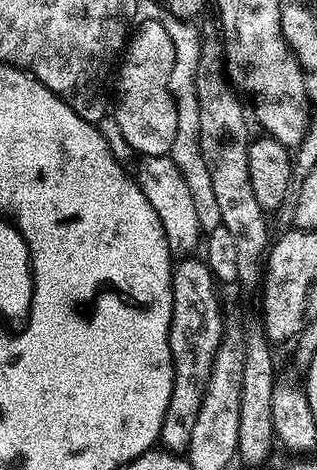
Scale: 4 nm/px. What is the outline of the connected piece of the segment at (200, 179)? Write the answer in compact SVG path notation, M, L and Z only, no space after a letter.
M181 20L177 25L169 28L171 40L175 46L175 62L169 75L168 90L174 98L177 108L177 132L173 144L169 150L169 157L175 166L179 168L181 176L190 189L191 200L194 209L198 214L199 224L204 233L209 233L221 226L222 216L219 211L219 204L216 203L215 192L212 189L210 169L203 160L201 145L199 144L199 104L195 93L195 75L199 68L199 59L202 56L203 34L193 25L195 23Z

